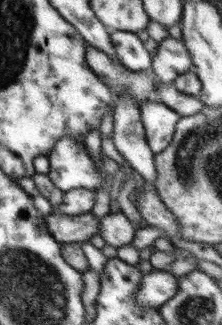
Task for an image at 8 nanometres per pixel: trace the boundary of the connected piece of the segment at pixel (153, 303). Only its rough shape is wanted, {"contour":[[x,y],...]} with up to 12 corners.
{"contour":[[169,268],[143,273],[135,293],[144,307],[160,307],[177,294]]}

